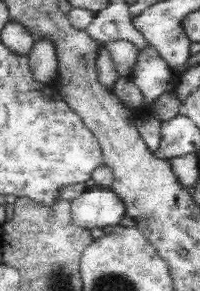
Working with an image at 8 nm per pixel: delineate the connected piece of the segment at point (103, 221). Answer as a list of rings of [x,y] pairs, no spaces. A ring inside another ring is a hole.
[[[85,188],[70,202],[70,213],[73,222],[87,230],[126,224],[125,203],[111,188]]]

